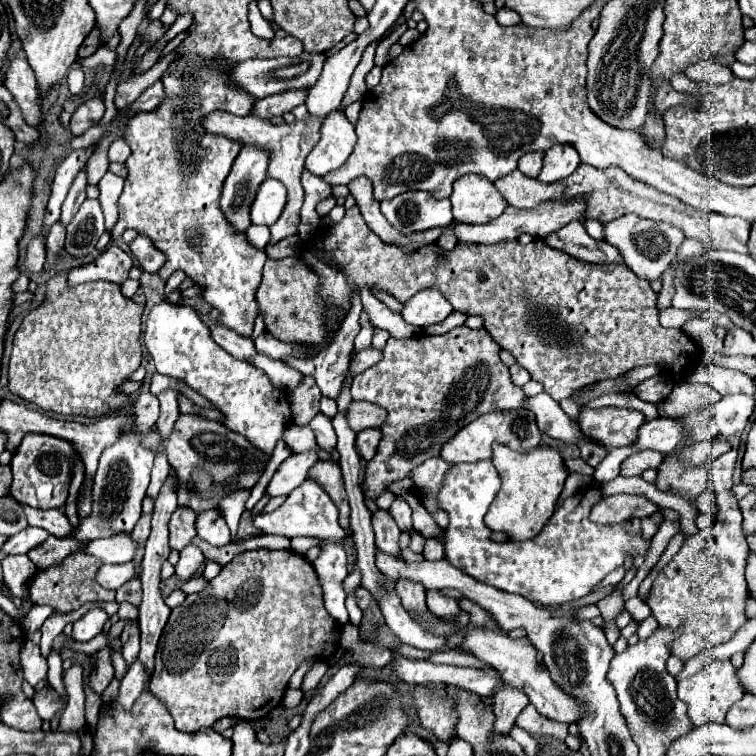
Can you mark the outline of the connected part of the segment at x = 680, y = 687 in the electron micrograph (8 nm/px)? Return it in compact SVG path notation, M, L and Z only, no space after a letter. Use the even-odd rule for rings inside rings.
M707 660L705 666L695 676L677 684L677 696L687 704L687 716L691 718L693 726L703 726L709 722L723 724L725 714L729 710L723 706L727 704L727 700L731 700L731 706L733 706L737 700L743 698L743 692L741 692L741 686L737 684L735 666L731 664L731 660Z

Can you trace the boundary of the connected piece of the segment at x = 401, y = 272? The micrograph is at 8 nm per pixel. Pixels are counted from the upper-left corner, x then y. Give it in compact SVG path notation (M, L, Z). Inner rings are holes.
M357 206L349 208L347 214L345 214L345 218L343 218L339 224L335 224L331 230L321 230L321 232L317 234L317 238L313 240L313 248L327 252L327 254L329 254L337 264L341 264L341 268L343 268L343 270L335 270L333 266L321 264L321 260L317 260L311 252L303 252L303 260L305 260L305 262L317 272L317 276L319 276L319 282L321 282L319 294L321 294L323 300L329 300L329 304L335 304L335 306L347 310L347 308L349 308L349 296L351 296L353 290L359 292L363 286L371 288L371 286L375 286L375 284L377 284L381 290L385 290L385 292L389 292L391 296L395 296L399 302L407 302L407 300L409 300L415 292L419 292L419 290L437 288L437 290L451 302L451 306L453 306L455 310L459 310L459 312L463 312L463 314L477 314L477 316L481 316L481 318L485 320L485 330L493 336L493 340L495 340L501 348L509 350L509 352L517 358L517 364L521 364L521 366L531 374L533 380L541 382L541 384L545 386L545 392L547 392L553 400L557 400L557 402L561 402L563 398L569 398L573 392L577 392L577 390L583 388L583 386L601 382L601 380L605 380L605 378L617 378L617 376L623 374L625 370L631 370L631 368L637 368L637 366L649 366L649 364L659 364L659 362L663 362L663 364L669 368L669 374L671 374L671 376L679 376L679 374L683 372L683 368L685 368L685 374L689 374L689 372L697 366L697 346L693 344L693 340L691 340L683 330L677 330L677 328L663 328L663 326L659 324L659 312L657 312L657 308L655 308L657 294L651 290L649 284L645 284L641 278L633 276L633 272L629 272L629 268L627 268L625 264L591 264L591 262L583 262L583 260L565 256L565 252L555 252L553 248L549 248L547 244L543 244L543 239L534 239L531 244L526 245L519 244L517 240L513 240L513 242L509 240L509 242L501 242L501 244L493 244L493 246L473 244L473 246L465 246L465 248L461 248L461 244L459 244L459 246L453 248L453 252L445 252L445 250L439 248L437 244L427 244L425 248L419 248L419 250L413 252L413 254L405 254L405 252L401 252L399 248L393 248L393 244L385 244L375 232L371 232L371 230L367 228L363 216L359 214L359 208L357 208Z

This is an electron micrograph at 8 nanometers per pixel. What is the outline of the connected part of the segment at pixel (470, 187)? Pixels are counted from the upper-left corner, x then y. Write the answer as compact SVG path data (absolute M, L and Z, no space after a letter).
M467 174L455 180L449 200L453 204L455 220L467 224L485 224L501 216L509 206L493 182L477 174Z

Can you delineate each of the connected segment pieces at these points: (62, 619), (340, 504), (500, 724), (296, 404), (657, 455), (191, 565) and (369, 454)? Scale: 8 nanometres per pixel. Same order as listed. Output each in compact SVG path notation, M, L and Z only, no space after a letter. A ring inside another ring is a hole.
M96 600L87 602L79 609L69 614L54 613L41 626L40 631L42 638L39 644L41 653L44 657L48 657L51 652L52 642L58 636L68 623L74 623L80 619L89 610L101 608L103 601Z
M319 460L317 464L313 464L313 468L309 470L309 476L313 476L323 488L325 492L331 496L331 500L335 502L335 506L339 508L341 516L339 516L339 524L341 528L349 530L349 502L347 502L347 494L343 488L343 480L341 480L341 468L335 462L329 460Z
M509 686L499 690L493 696L493 700L495 700L495 706L493 706L493 714L495 714L493 730L497 734L507 736L509 730L513 728L513 722L515 722L517 714L529 704L529 700L525 700L525 694L517 692L515 688L509 688Z
M313 378L301 380L301 384L289 396L293 422L297 426L307 426L315 418L315 414L319 414L319 400L321 400L321 392L315 380Z
M641 450L621 464L621 476L641 476L647 468L659 468L665 454L657 450Z
M189 544L189 546L185 548L185 552L181 552L181 560L179 560L179 564L175 566L175 576L177 576L181 582L185 582L185 580L193 578L195 574L199 574L199 570L201 570L203 564L205 564L203 552L201 552L195 544Z
M361 430L361 432L357 434L357 442L355 442L355 444L357 444L357 450L359 450L359 454L363 456L363 460L369 462L369 460L375 456L381 436L383 436L381 430Z

